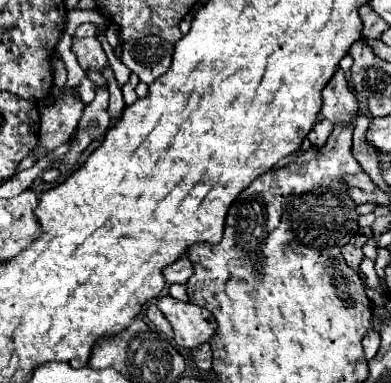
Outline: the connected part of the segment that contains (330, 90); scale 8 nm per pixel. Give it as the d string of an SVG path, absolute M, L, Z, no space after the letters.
M338 67L332 81L322 89L322 109L320 113L332 123L348 123L358 117L358 101L350 91L344 71Z

